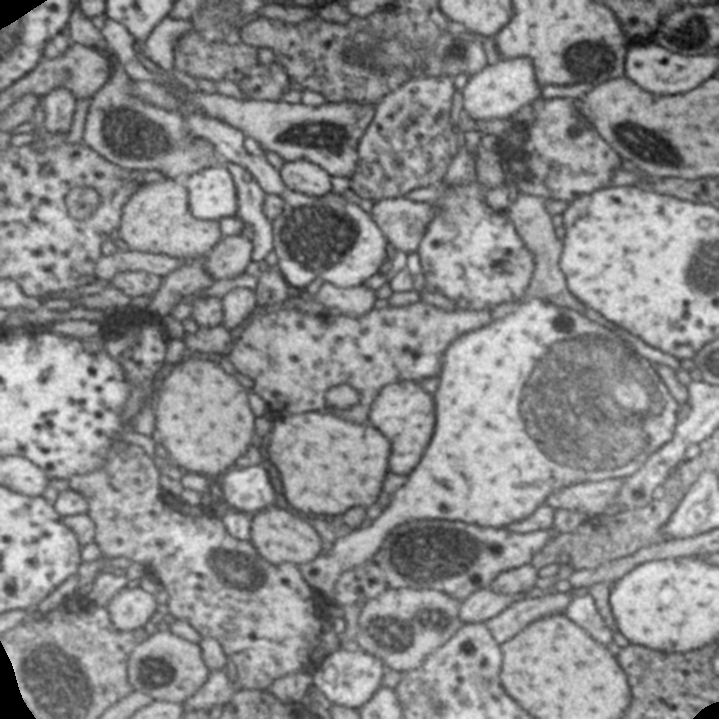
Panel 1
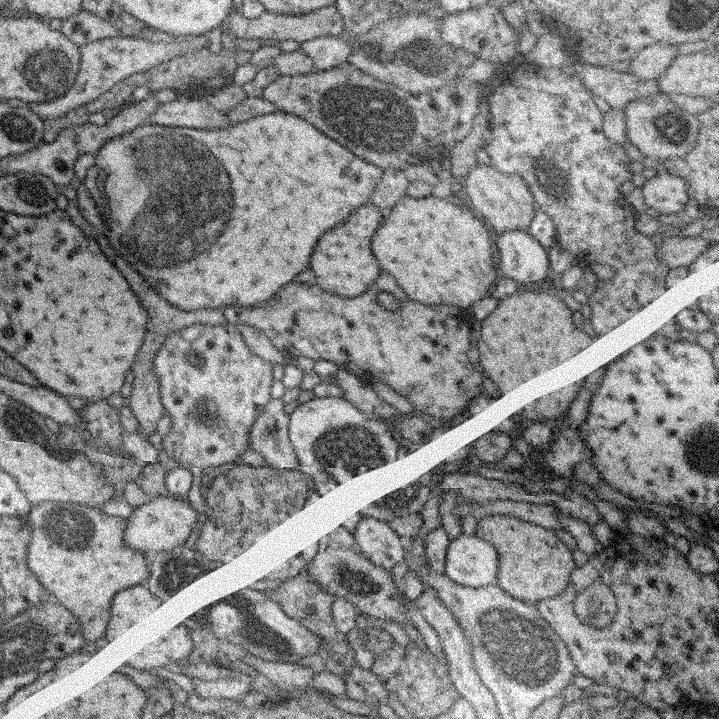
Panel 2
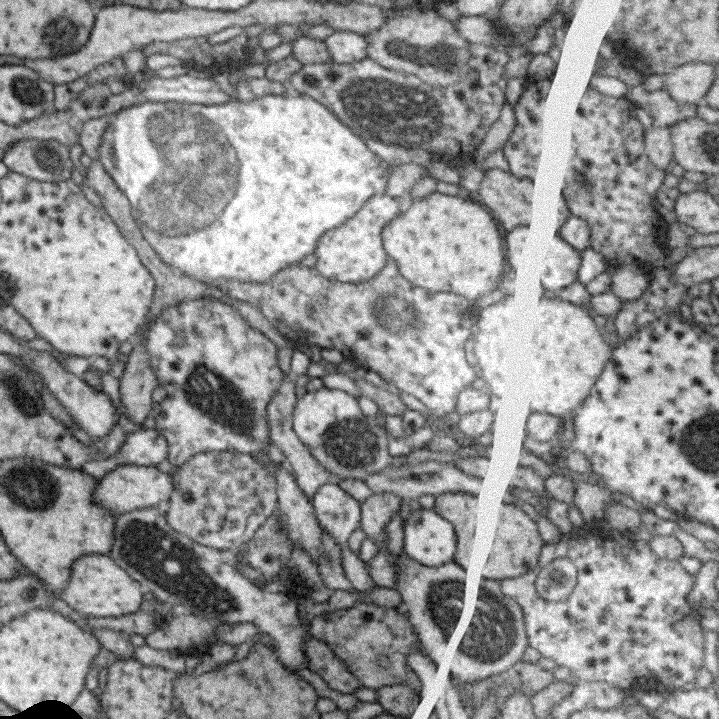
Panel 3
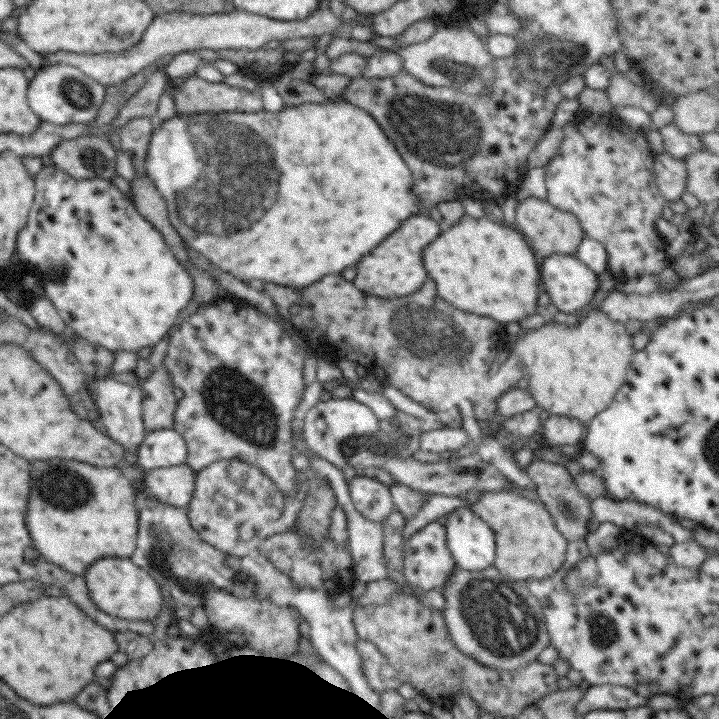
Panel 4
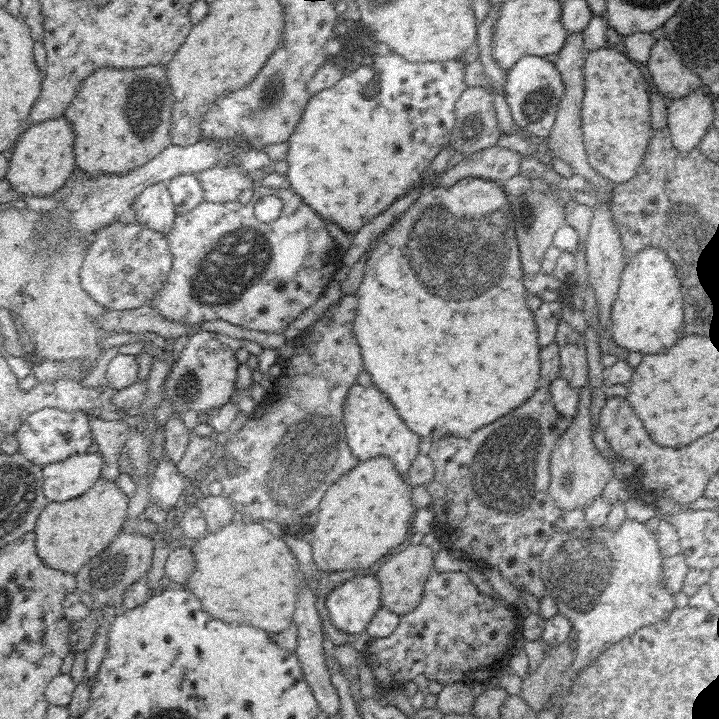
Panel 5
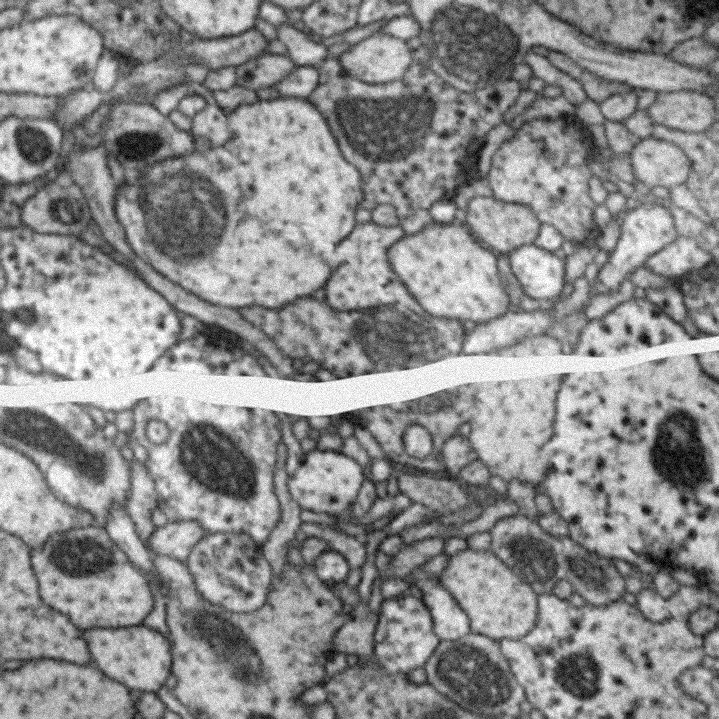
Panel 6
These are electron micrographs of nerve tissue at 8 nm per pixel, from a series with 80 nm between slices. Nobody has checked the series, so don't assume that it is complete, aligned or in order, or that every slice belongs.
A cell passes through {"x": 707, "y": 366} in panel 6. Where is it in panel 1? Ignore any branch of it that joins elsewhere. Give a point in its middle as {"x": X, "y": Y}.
{"x": 18, "y": 473}

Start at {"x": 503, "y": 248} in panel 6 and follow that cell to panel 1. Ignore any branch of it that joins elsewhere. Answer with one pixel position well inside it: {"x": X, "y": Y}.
{"x": 281, "y": 537}

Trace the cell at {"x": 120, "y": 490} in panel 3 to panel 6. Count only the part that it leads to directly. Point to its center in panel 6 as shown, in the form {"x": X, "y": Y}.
{"x": 175, "y": 540}

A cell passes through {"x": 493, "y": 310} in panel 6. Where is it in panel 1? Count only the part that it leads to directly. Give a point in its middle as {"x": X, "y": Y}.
{"x": 329, "y": 465}

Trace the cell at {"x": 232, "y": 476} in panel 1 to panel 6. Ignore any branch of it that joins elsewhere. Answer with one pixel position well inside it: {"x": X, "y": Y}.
{"x": 540, "y": 273}

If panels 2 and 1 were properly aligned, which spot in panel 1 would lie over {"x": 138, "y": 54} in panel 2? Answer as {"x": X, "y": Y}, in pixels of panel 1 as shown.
{"x": 673, "y": 529}

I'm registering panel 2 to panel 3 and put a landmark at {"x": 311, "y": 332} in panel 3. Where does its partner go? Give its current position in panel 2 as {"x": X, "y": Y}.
{"x": 308, "y": 343}

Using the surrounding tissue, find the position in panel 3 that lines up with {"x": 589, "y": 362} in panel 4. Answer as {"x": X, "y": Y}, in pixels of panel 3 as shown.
{"x": 560, "y": 363}

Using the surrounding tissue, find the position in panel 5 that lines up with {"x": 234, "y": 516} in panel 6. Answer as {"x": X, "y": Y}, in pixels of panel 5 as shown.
{"x": 183, "y": 278}

